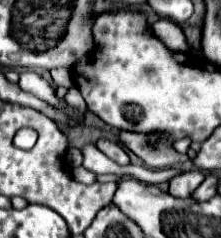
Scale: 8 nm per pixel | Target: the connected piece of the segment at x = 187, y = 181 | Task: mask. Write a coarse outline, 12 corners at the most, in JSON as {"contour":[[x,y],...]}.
{"contour":[[201,171],[179,173],[169,181],[169,193],[191,197],[203,183]]}

